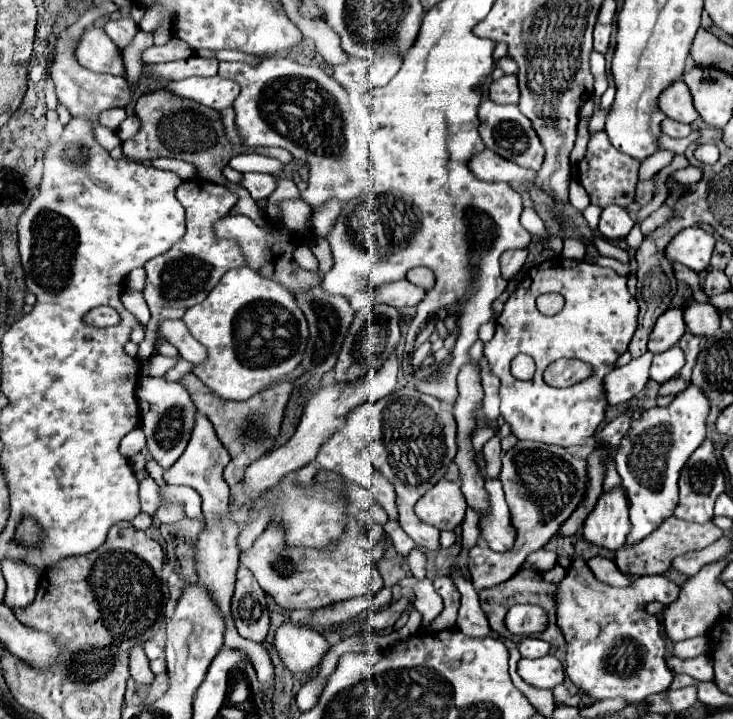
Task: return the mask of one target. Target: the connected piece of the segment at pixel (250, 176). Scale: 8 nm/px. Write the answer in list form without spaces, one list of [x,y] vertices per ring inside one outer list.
[[[246,173],[242,187],[246,187],[256,201],[260,201],[264,197],[270,197],[270,193],[276,189],[276,177],[266,173]]]

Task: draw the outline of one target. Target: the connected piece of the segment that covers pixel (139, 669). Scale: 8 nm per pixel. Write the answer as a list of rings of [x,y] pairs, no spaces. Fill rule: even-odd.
[[[134,645],[130,649],[130,675],[140,685],[150,685],[154,681],[154,673],[150,671],[150,661],[142,645]]]

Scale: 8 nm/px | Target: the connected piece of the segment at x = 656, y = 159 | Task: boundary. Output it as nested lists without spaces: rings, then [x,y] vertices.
[[[659,151],[643,161],[638,171],[639,181],[645,181],[659,170],[670,164],[675,154],[671,151]]]

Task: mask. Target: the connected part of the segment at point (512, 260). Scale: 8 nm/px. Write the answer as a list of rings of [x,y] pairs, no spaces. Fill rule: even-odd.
[[[520,249],[520,251],[506,251],[500,259],[500,265],[502,265],[502,277],[506,281],[510,281],[512,277],[518,275],[518,271],[522,269],[524,261],[526,261],[526,255],[528,251],[526,249]]]

